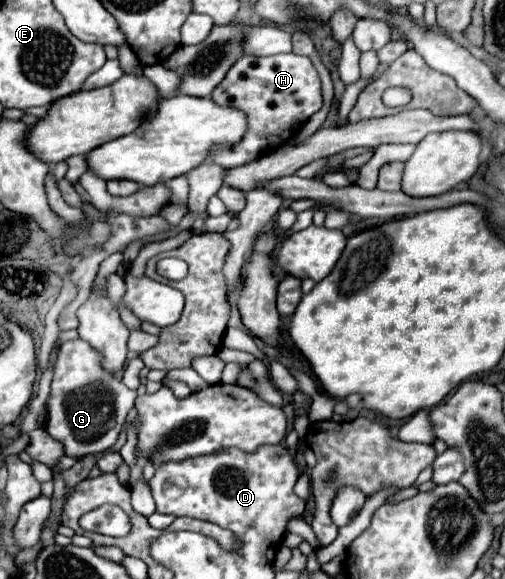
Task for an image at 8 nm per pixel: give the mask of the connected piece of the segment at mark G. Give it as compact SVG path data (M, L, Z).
M68 340L60 346L54 364L46 432L64 444L66 456L84 458L88 454L102 454L116 442L134 400L136 390L128 390L118 376L102 372L98 368L98 354L86 342Z

